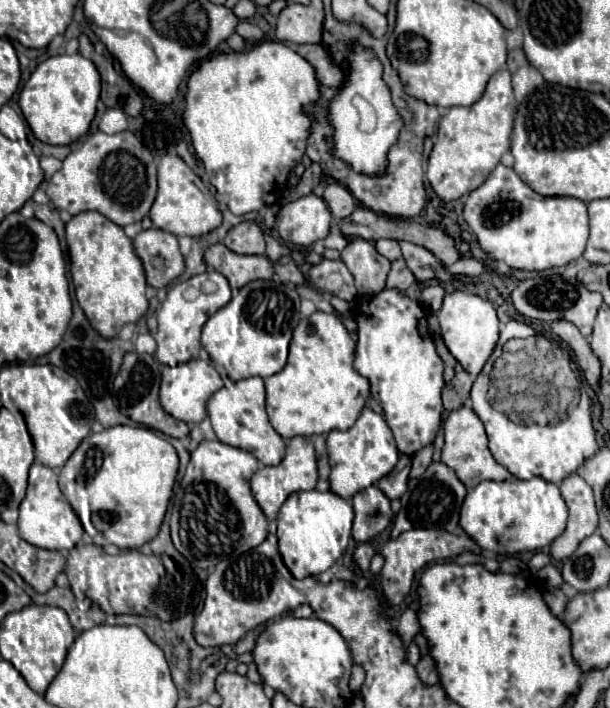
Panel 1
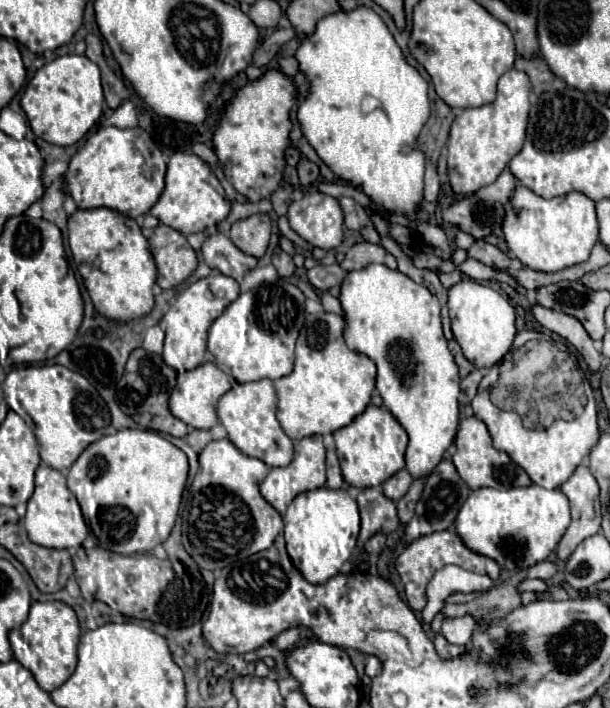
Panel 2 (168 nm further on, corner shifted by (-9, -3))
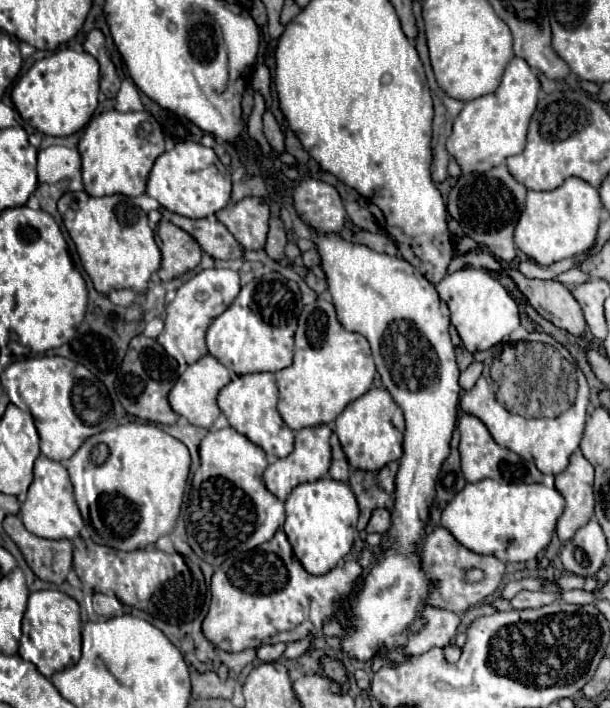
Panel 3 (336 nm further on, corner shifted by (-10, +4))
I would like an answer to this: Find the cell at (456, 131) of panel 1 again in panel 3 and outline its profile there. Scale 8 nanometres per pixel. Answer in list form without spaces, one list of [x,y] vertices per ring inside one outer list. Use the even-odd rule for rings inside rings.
[[[513,57],[503,73],[503,81],[495,93],[477,97],[467,101],[461,113],[453,121],[453,131],[447,139],[447,151],[459,163],[463,173],[483,173],[491,167],[499,167],[505,163],[507,157],[517,155],[525,147],[527,127],[531,115],[537,107],[537,93],[539,93],[539,79],[531,67]]]

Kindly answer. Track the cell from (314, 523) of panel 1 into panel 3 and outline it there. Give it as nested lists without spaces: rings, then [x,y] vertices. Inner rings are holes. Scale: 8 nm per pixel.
[[[323,477],[313,483],[297,485],[285,501],[285,513],[287,539],[293,547],[295,557],[311,575],[325,575],[351,551],[359,507],[355,503],[351,487],[343,481]]]

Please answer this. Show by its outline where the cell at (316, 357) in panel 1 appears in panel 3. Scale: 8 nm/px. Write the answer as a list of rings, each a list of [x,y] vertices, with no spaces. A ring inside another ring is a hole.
[[[319,297],[315,303],[305,305],[299,315],[293,365],[277,371],[275,377],[279,385],[277,409],[287,427],[299,431],[335,421],[351,401],[367,393],[373,385],[375,363],[367,339],[359,333],[345,331],[337,321],[333,303]]]

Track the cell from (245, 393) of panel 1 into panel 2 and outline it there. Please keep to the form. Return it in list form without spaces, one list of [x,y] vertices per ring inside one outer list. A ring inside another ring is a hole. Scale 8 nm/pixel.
[[[258,380],[246,384],[234,384],[220,400],[218,400],[218,418],[228,430],[230,442],[248,456],[260,458],[270,468],[288,466],[292,460],[292,440],[284,434],[280,422],[276,420],[276,390],[272,380]]]

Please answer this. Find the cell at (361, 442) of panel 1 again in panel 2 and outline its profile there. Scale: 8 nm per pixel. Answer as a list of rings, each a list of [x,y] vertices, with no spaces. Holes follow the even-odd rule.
[[[368,404],[366,410],[358,414],[348,426],[334,432],[334,442],[342,466],[342,476],[350,486],[380,486],[382,482],[386,482],[386,478],[404,468],[404,450],[408,444],[408,436],[386,406]]]

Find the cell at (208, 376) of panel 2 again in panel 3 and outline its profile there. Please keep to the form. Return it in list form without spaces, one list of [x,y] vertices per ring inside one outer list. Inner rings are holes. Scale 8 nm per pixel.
[[[205,355],[197,363],[189,365],[187,371],[177,379],[177,383],[173,385],[173,389],[169,393],[169,403],[171,403],[173,411],[177,415],[183,415],[189,423],[209,429],[213,425],[213,421],[221,415],[221,411],[217,407],[217,393],[229,381],[231,381],[229,371],[215,357]]]

